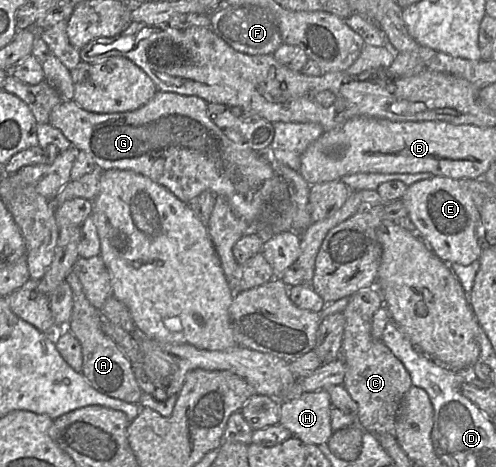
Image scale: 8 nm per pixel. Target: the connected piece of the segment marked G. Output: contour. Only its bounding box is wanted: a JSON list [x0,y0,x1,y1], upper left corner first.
[48,91,295,234]

